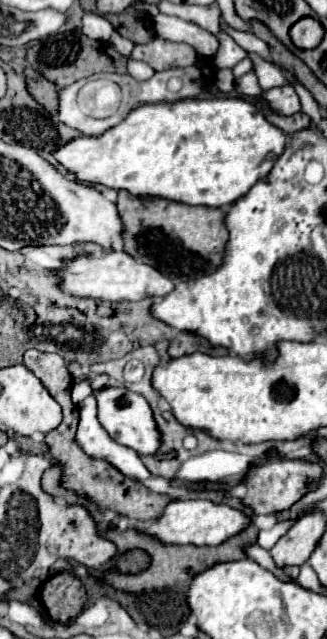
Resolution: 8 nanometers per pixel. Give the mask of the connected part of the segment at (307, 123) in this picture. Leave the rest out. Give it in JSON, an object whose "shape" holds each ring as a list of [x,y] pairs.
{"shape":[[[265,107],[265,115],[267,115],[269,123],[279,127],[287,135],[293,135],[297,131],[303,131],[303,129],[311,127],[311,119],[305,113],[297,113],[297,115],[291,115],[291,117],[281,117],[281,115],[273,113],[269,107]]]}

